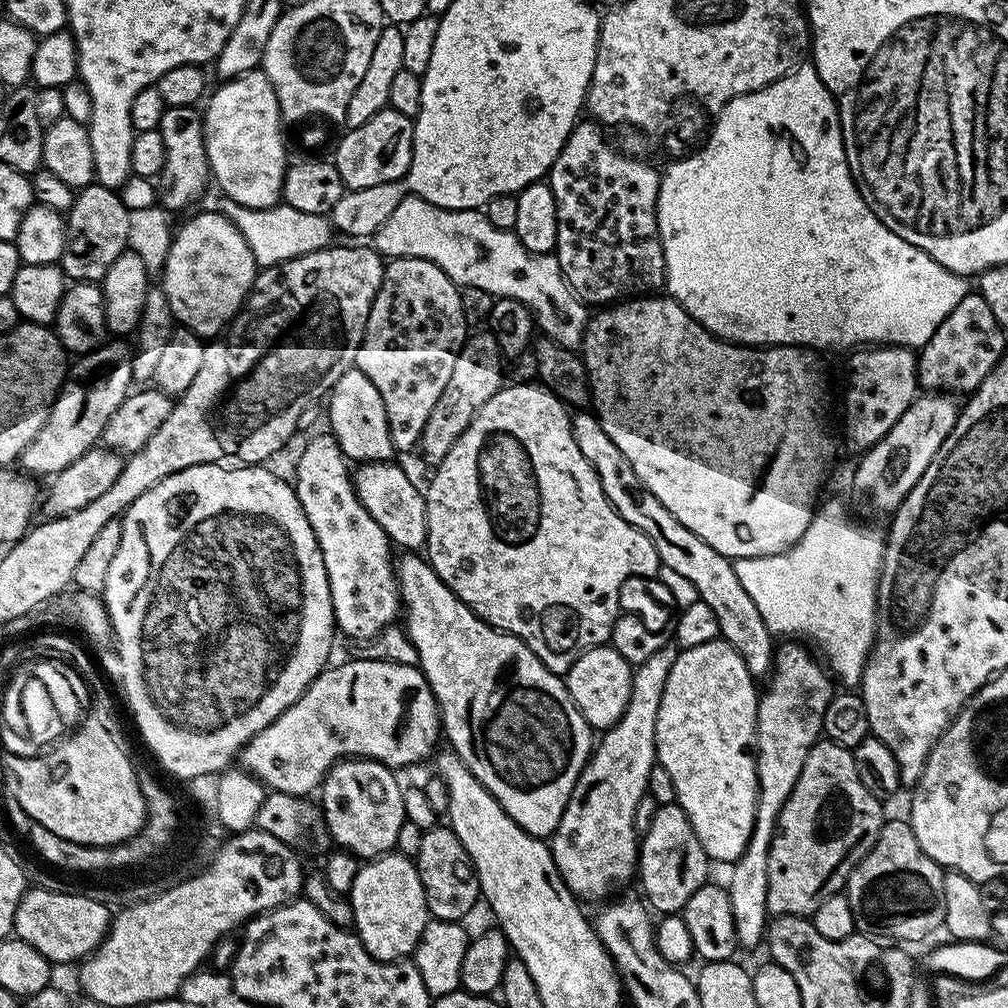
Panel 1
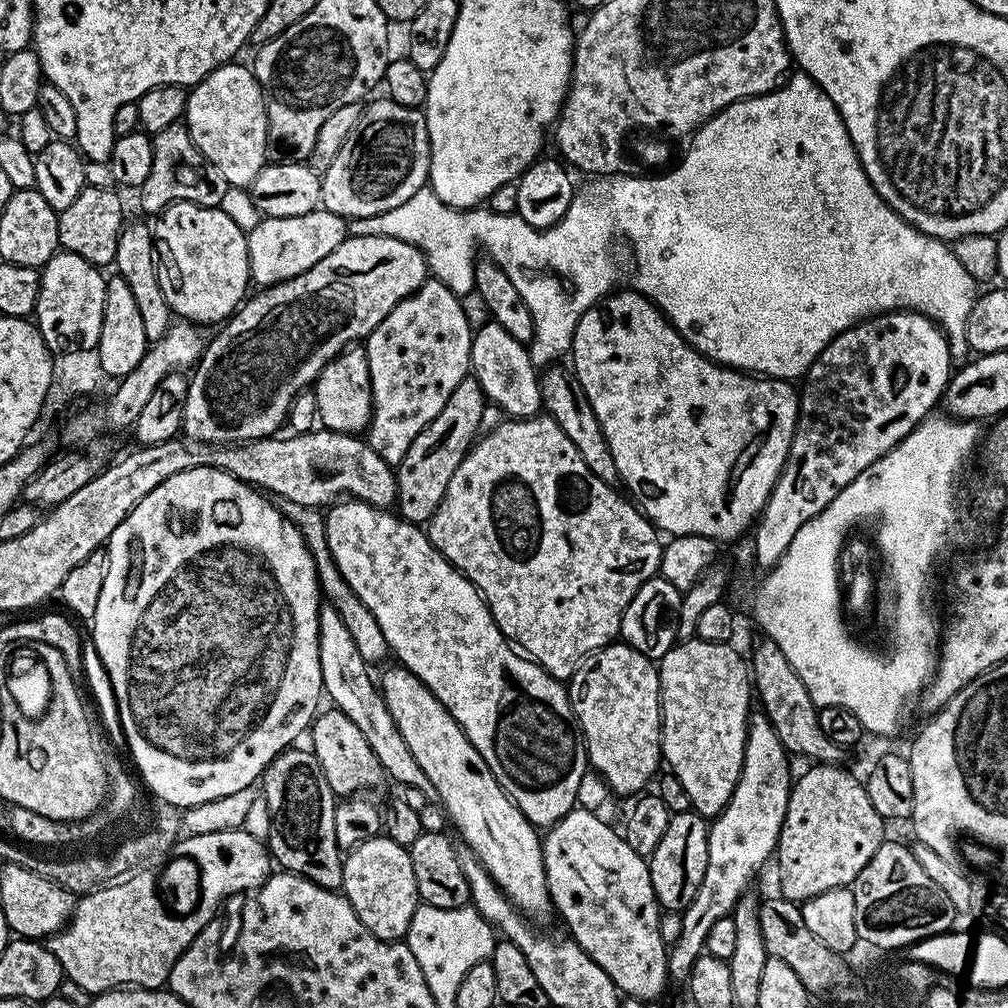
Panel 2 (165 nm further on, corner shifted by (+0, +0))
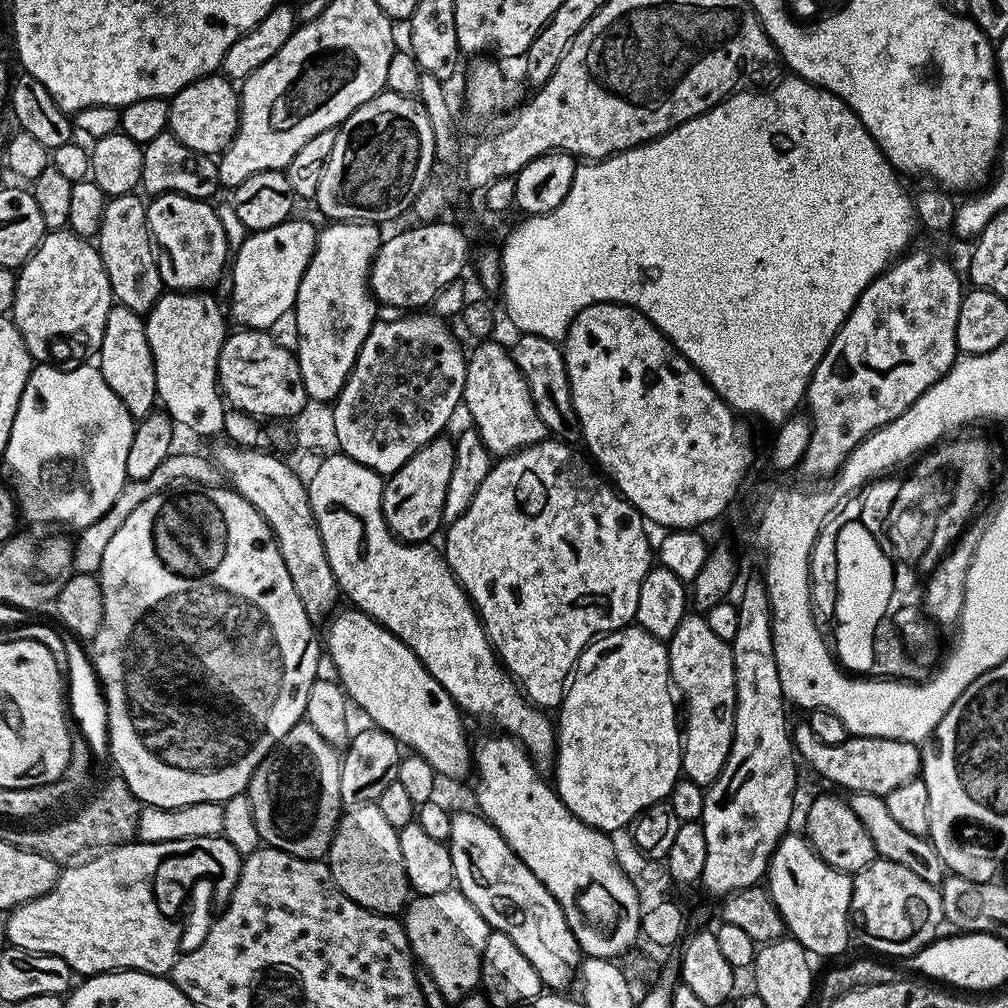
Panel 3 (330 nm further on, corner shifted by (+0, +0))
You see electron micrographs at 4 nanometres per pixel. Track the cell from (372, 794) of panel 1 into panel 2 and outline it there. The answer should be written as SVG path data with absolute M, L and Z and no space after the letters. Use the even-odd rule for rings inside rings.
M329 710L321 711L312 721L310 737L312 736L311 751L318 758L318 766L322 766L322 774L326 774L326 782L330 782L330 790L337 798L350 796L356 791L375 789L379 780L385 779L378 758L374 758L374 750L370 750L370 742L366 742L362 730L346 718L346 714Z

